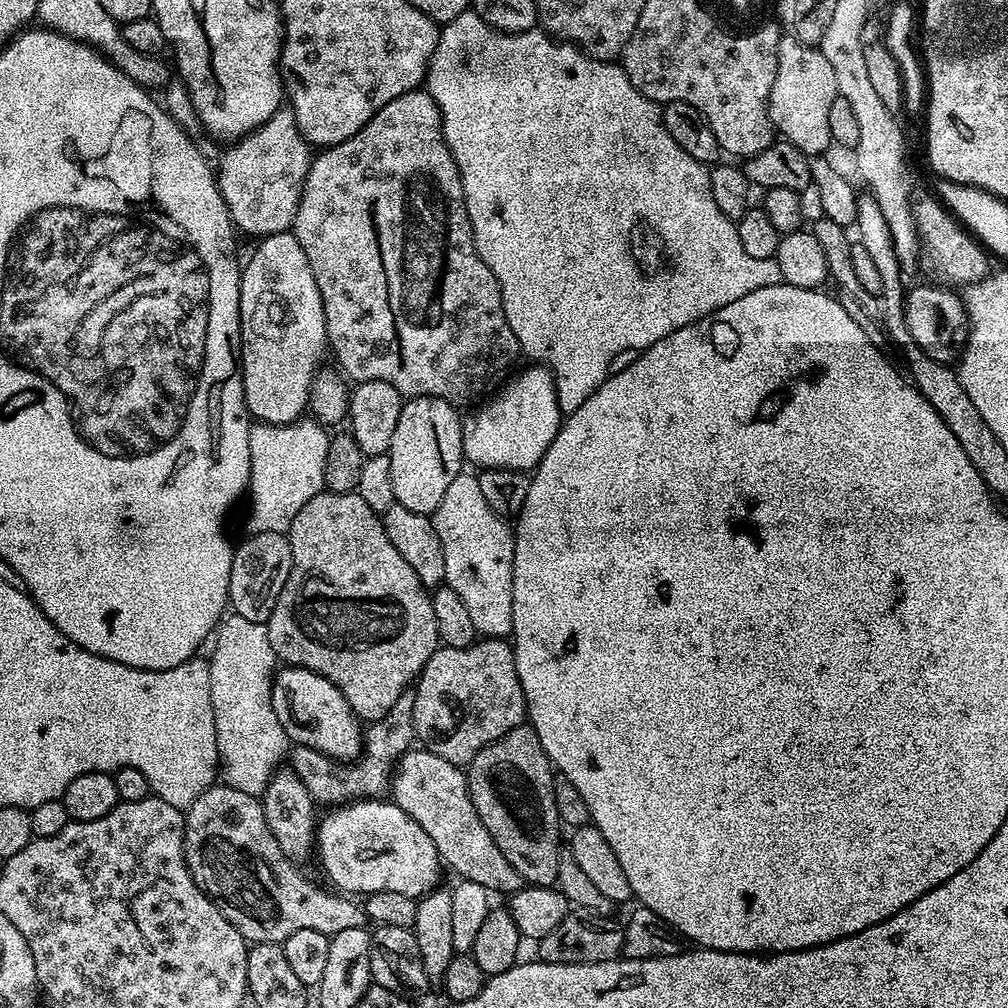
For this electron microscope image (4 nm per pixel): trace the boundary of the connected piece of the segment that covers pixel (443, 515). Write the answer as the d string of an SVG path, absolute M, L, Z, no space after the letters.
M472 470L460 471L450 482L445 497L431 515L434 530L438 530L438 542L442 542L442 558L446 558L444 584L462 598L462 606L466 606L466 614L470 614L481 637L508 638L514 618L514 532L505 517L490 510L482 495L479 475L468 471Z

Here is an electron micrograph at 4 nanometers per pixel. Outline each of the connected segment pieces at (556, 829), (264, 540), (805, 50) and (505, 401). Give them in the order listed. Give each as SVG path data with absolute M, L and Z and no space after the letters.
M525 722L510 730L502 738L490 742L477 754L472 763L467 765L468 789L474 802L474 810L478 810L478 818L486 830L494 838L498 850L506 854L506 862L518 870L518 874L532 886L552 886L558 878L559 850L562 847L560 831L562 825L558 806L554 802L554 769L548 759L546 750L542 750L542 742L538 742L538 734L532 725Z
M254 532L245 535L241 544L235 545L232 553L228 602L231 611L250 622L267 624L274 606L278 606L278 594L286 586L292 569L292 551L287 535L283 532Z
M784 38L780 41L778 50L778 70L774 74L774 86L768 95L768 113L772 119L772 127L780 132L785 141L798 150L802 150L808 157L827 153L833 147L830 134L830 106L834 106L837 98L836 83L834 82L834 70L830 62L826 62L826 54L822 54L819 47L804 44L795 38Z
M528 366L493 400L485 399L477 412L463 417L462 446L469 465L480 470L527 473L535 469L558 434L562 413L558 406L556 378L549 368Z

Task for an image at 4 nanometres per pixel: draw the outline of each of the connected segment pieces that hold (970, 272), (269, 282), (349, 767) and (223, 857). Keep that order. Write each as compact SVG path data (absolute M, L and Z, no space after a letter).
M924 192L912 201L912 217L916 223L916 235L920 237L924 272L929 281L940 286L967 286L977 284L990 275L989 253L969 233L963 224L944 207L935 195Z
M290 230L270 234L259 241L260 244L252 252L252 257L242 264L240 274L240 370L244 373L244 405L248 408L248 415L253 421L261 424L293 424L301 419L308 408L308 399L312 389L312 381L324 360L324 352L329 351L328 335L326 334L326 318L322 306L322 294L318 294L318 282L314 282L314 272L310 270L310 262L306 259L306 252L298 246L298 238Z
M409 690L400 695L398 702L394 704L381 720L373 720L367 725L364 733L364 751L361 752L358 759L343 764L331 760L326 754L322 754L318 750L310 750L310 746L297 744L290 752L290 767L294 774L302 780L303 786L306 786L306 790L309 791L317 805L343 806L357 800L383 797L389 791L392 773L396 771L396 763L416 743L416 731L414 730L414 691Z
M217 782L198 794L195 802L186 809L184 857L196 885L220 907L224 917L243 934L245 940L252 944L283 945L284 940L298 930L318 930L318 934L326 934L331 938L338 934L338 930L363 928L369 923L363 907L357 901L356 904L352 901L355 899L318 888L296 869L299 867L279 849L257 797L242 794L242 790L234 790L223 782Z

